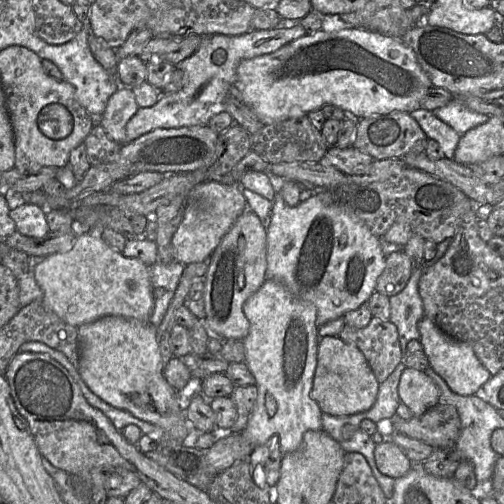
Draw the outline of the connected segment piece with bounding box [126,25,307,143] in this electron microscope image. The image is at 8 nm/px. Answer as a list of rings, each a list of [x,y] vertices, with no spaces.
[[[292,25],[268,30],[251,29],[238,36],[204,36],[198,49],[175,65],[184,74],[182,89],[175,93],[162,94],[151,107],[139,107],[126,124],[126,142],[158,128],[207,125],[214,115],[225,111],[227,96],[234,95],[236,71],[242,60],[272,53],[305,35],[307,33],[301,25]]]

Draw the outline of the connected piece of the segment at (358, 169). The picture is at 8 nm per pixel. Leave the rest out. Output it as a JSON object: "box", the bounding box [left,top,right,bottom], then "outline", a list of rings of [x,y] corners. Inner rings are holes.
{"box":[320,146,373,174],"outline":[[[335,146],[328,148],[320,162],[325,166],[332,166],[344,174],[360,174],[373,162],[373,158],[354,147],[341,149]]]}

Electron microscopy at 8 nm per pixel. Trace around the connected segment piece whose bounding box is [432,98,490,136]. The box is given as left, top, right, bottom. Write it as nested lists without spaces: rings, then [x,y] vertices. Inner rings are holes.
[[[452,99],[446,106],[432,111],[437,118],[452,127],[460,136],[489,120],[486,114],[470,110],[462,101]]]

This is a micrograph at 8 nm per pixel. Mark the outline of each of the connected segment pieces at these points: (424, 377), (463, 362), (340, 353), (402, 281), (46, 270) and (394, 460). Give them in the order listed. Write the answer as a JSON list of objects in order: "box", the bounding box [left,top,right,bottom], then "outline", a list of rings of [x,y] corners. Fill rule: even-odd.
[{"box":[398,368,440,417],"outline":[[[406,368],[402,373],[398,394],[400,402],[410,409],[413,417],[419,417],[439,404],[440,391],[433,379],[424,371],[412,368]]]},{"box":[418,316,492,396],"outline":[[[426,316],[419,321],[418,330],[420,332],[419,341],[429,361],[430,368],[443,378],[449,388],[462,396],[480,395],[483,385],[492,375],[477,358],[473,348],[469,344],[446,334]]]},{"box":[311,336,379,417],"outline":[[[327,336],[319,340],[311,397],[322,413],[343,417],[366,412],[376,402],[379,385],[365,356],[354,345],[338,336]]]},{"box":[376,250,413,297],"outline":[[[404,250],[391,253],[386,257],[385,268],[378,278],[376,292],[388,297],[398,294],[407,285],[413,267]]]},{"box":[34,231,154,327],"outline":[[[79,231],[70,250],[46,256],[34,269],[43,292],[43,303],[69,325],[79,327],[105,316],[121,316],[147,322],[154,308],[150,267],[111,248],[96,232]]]},{"box":[374,440,412,479],"outline":[[[390,440],[376,445],[374,458],[378,470],[393,479],[404,476],[412,467],[408,457]]]}]

